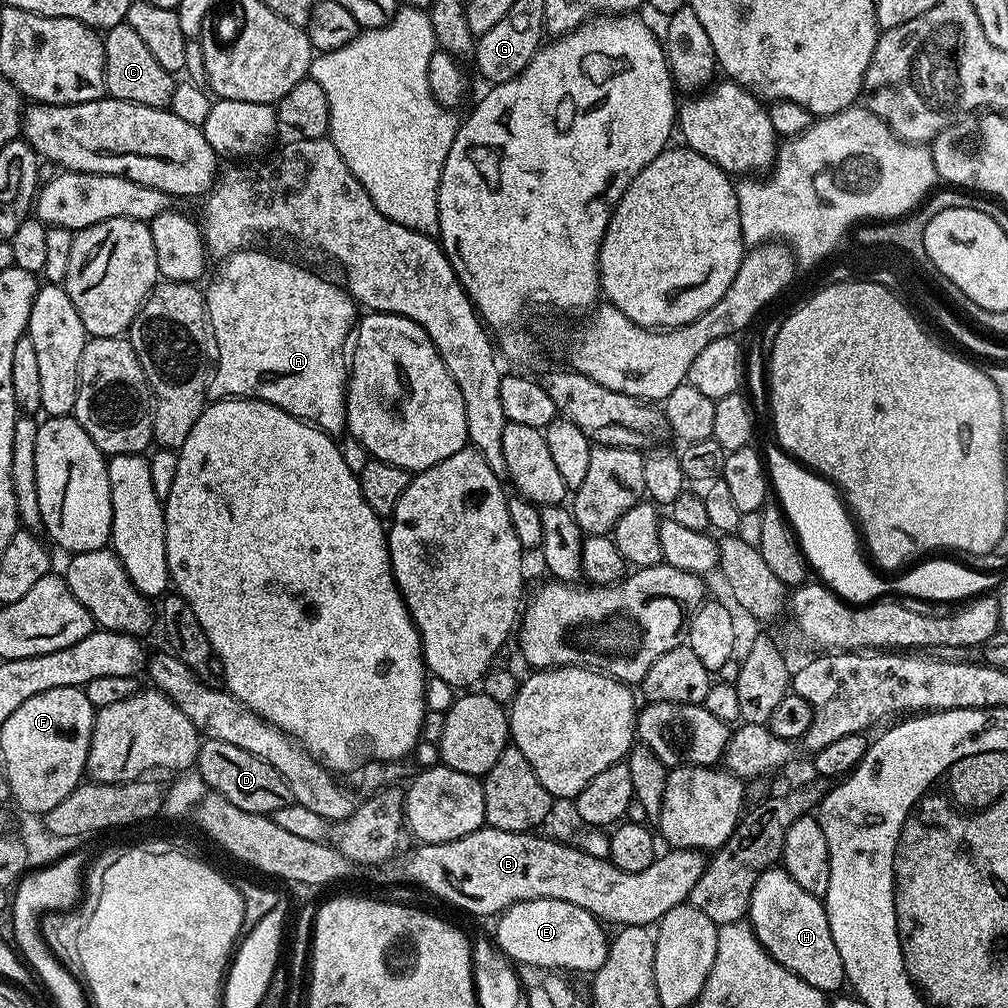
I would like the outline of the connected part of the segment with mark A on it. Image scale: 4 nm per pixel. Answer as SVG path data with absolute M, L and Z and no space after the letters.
M241 250L230 256L223 257L220 269L216 277L209 282L204 292L204 306L208 309L208 327L211 339L214 341L214 371L211 373L208 390L206 393L209 401L215 402L225 398L247 398L250 400L265 400L267 404L278 406L286 410L291 416L297 416L299 420L307 420L308 423L316 425L317 428L336 438L347 429L346 422L346 398L348 397L348 374L349 365L346 363L346 352L344 356L344 343L349 343L350 333L358 320L358 305L348 292L347 287L339 283L331 284L323 280L316 272L295 264L292 260L283 260L280 256L271 256L268 252L252 252L253 250Z

